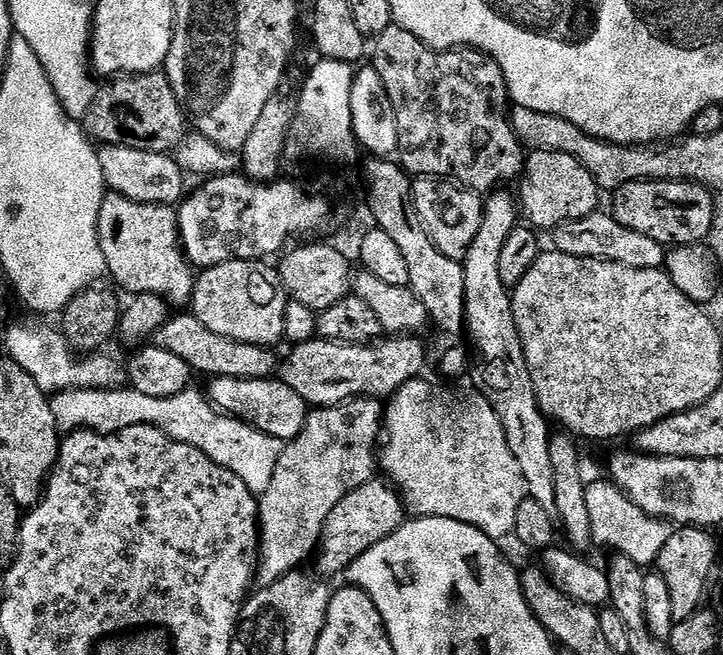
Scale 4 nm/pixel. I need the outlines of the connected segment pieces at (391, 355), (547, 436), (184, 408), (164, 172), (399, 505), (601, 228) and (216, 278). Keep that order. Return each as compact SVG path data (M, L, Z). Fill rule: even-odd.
M400 334L395 338L381 338L371 344L340 344L337 340L307 340L295 345L288 357L283 357L278 368L279 379L290 390L302 394L302 398L312 408L329 408L335 404L345 404L347 400L361 398L390 398L406 382L417 379L424 368L424 344L412 334Z
M497 190L485 199L484 213L482 214L482 226L478 226L478 235L474 242L470 242L470 250L462 261L464 277L466 278L466 336L472 339L470 347L470 377L471 387L480 395L485 396L494 406L494 414L502 422L502 430L506 430L506 442L510 446L510 454L518 458L518 470L522 470L522 478L526 478L528 496L534 502L541 503L543 509L555 513L556 502L554 500L554 462L550 462L550 442L554 432L550 430L550 421L540 408L536 397L536 387L532 381L532 375L526 362L526 354L522 346L522 338L518 334L518 326L512 309L512 293L502 282L498 274L498 262L502 255L502 246L506 246L506 238L518 226L518 200L508 190Z
M127 386L120 389L66 389L51 397L54 422L61 433L87 430L107 434L130 426L154 426L183 444L194 446L218 466L238 474L257 498L263 496L274 478L274 466L285 441L274 438L238 418L228 416L212 405L203 391L189 390L174 398L150 398Z
M106 144L99 149L105 185L120 196L143 204L176 206L185 199L186 174L176 165L171 155L163 152L134 150L121 144Z
M374 478L358 490L350 490L326 518L326 526L320 535L320 546L315 553L314 561L321 568L325 577L347 573L359 556L366 554L370 546L378 546L390 534L394 534L406 523L404 498L391 483ZM384 483L384 484L383 484ZM324 572L325 573L324 573ZM328 575L328 576L327 576Z
M604 210L592 212L586 218L578 218L574 222L566 222L562 226L551 229L551 247L557 252L574 254L582 258L598 258L618 262L622 266L634 266L642 270L663 269L666 264L665 245L654 242L654 238L646 238L646 234L638 234L638 230L626 230L622 222Z
M231 260L222 262L213 268L203 269L196 277L196 288L192 291L190 305L191 315L206 326L206 330L214 330L214 334L222 334L222 338L234 338L238 342L250 342L254 346L272 348L284 340L286 326L286 306L289 302L288 292L280 277L279 267L262 260Z

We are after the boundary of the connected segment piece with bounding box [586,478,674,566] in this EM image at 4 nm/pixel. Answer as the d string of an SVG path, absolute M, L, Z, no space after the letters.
M608 478L603 479L604 480L596 480L594 482L591 481L591 483L588 484L588 489L586 490L586 507L588 509L588 513L590 513L590 530L592 531L593 545L599 546L599 544L601 544L601 546L604 548L612 547L613 549L611 551L613 553L630 558L635 564L641 566L655 565L658 554L662 554L662 546L666 546L666 542L672 537L674 531L673 525L667 520L659 520L657 516L648 516L636 503L628 498L628 495L626 495L626 493L619 488L615 482Z

